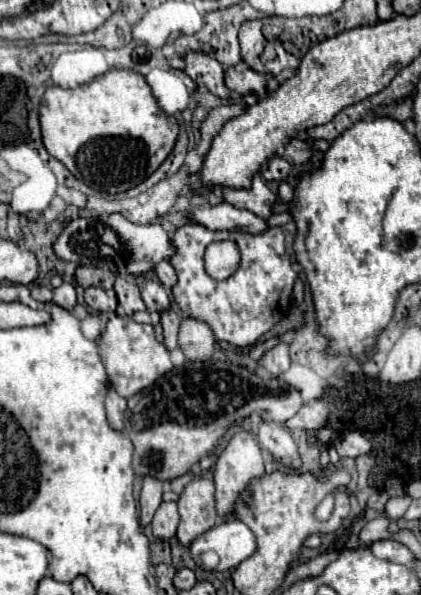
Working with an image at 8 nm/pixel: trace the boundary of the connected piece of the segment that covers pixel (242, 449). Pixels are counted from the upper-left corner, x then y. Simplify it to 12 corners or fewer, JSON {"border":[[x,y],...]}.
{"border":[[235,432],[213,470],[217,512],[231,514],[239,492],[261,476],[263,452]]}

